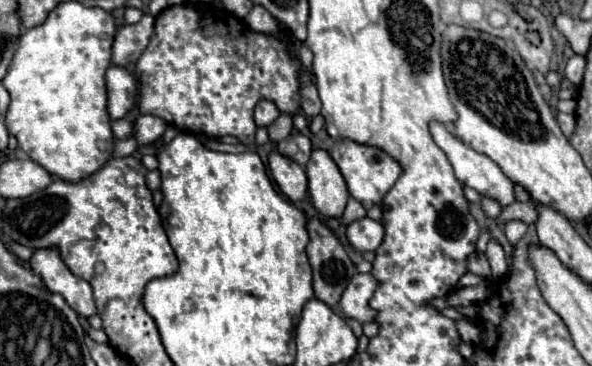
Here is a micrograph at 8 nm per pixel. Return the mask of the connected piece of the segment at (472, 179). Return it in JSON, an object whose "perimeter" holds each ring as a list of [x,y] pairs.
{"perimeter":[[[431,123],[431,135],[433,135],[435,143],[439,145],[439,149],[443,149],[443,153],[447,155],[447,159],[449,159],[453,171],[455,171],[455,177],[459,179],[459,183],[461,183],[463,187],[473,187],[473,189],[477,189],[477,191],[483,193],[485,197],[493,197],[493,199],[483,199],[483,201],[481,201],[483,211],[485,211],[485,215],[487,215],[489,219],[495,219],[495,217],[499,215],[501,207],[505,207],[507,203],[513,203],[513,201],[515,201],[511,179],[497,167],[497,163],[493,163],[491,159],[487,159],[487,155],[483,155],[483,153],[479,153],[479,151],[475,151],[475,149],[463,145],[463,143],[461,143],[455,135],[451,135],[451,133],[447,131],[447,127],[441,125],[441,123]]]}

